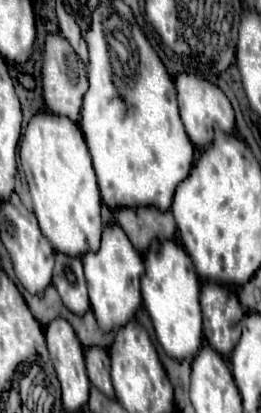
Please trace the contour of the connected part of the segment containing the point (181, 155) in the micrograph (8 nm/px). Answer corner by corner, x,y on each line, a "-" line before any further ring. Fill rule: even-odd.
92,17
92,25
84,37
90,51
90,63
88,63
90,87
84,95
80,127
84,131
92,155
102,201
110,209
154,205
166,211
172,207
174,191
186,179
194,161
194,145
186,137
186,131
180,123
176,85
170,73
166,71
164,63
160,61
160,57
148,43
146,35
140,31
136,21
132,21
132,39
138,47
140,59
144,60
139,74
133,80
139,92
139,107
128,105
112,81
110,53
98,17
-
130,115
135,117
131,118
131,127
124,127

